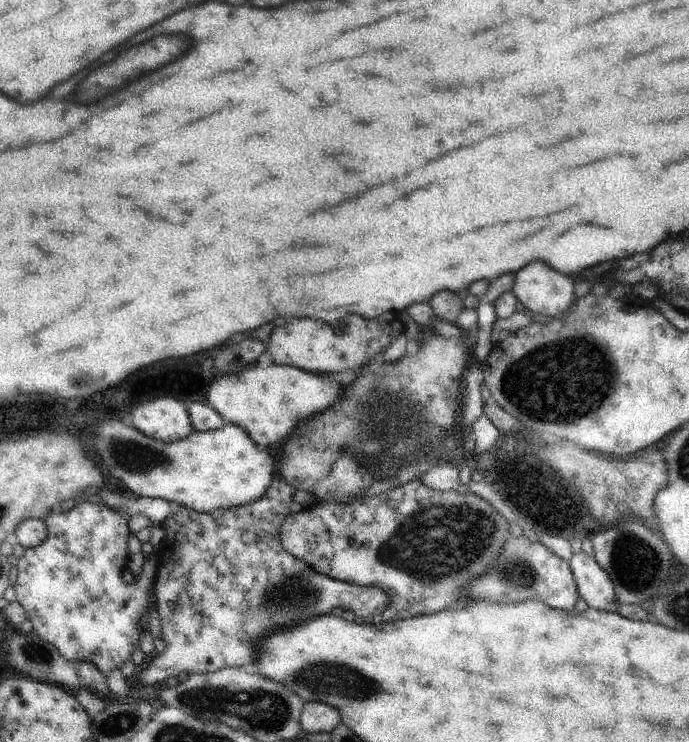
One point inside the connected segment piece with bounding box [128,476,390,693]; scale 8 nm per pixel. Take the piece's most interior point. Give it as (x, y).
(223, 582)

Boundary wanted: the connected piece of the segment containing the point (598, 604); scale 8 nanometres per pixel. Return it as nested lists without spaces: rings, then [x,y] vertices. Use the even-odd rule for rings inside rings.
[[[584,551],[573,554],[569,565],[585,605],[602,611],[613,610],[617,596],[608,572]]]

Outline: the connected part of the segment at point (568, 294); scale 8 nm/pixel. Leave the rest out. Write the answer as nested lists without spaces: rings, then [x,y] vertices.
[[[538,260],[516,272],[512,292],[535,315],[554,319],[568,312],[576,301],[575,282],[573,277],[560,274]]]

